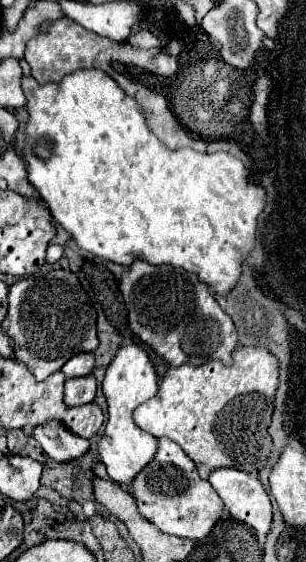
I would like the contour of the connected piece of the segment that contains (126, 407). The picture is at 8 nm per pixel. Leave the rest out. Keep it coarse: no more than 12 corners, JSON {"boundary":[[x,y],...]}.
{"boundary":[[122,346],[102,388],[98,446],[110,478],[130,490],[158,440],[132,410],[158,392],[148,354]]}

